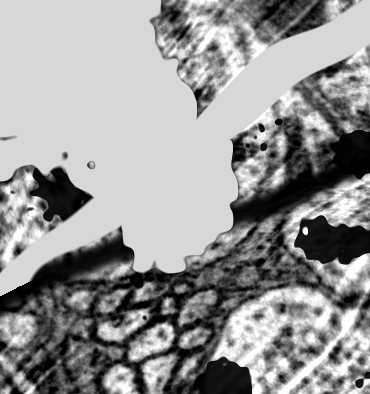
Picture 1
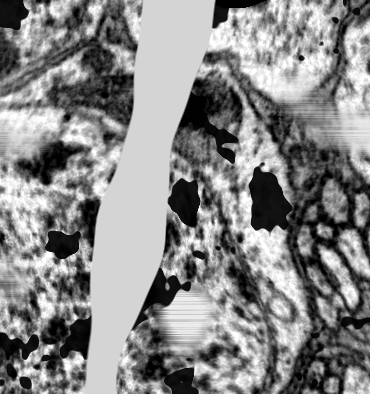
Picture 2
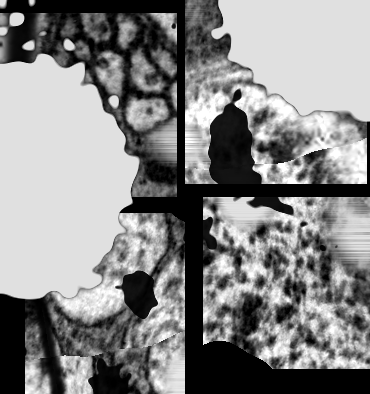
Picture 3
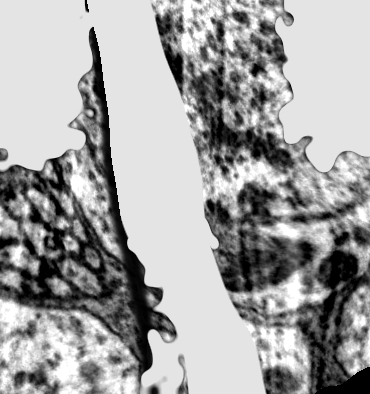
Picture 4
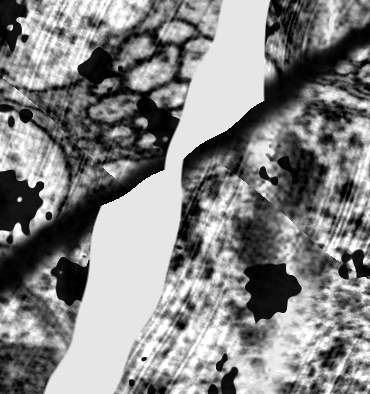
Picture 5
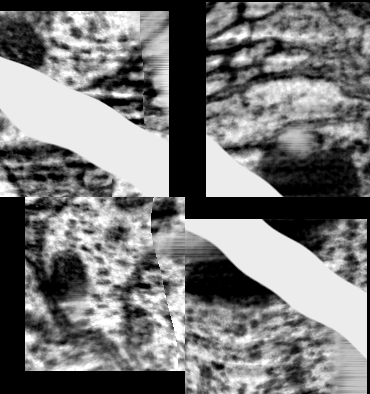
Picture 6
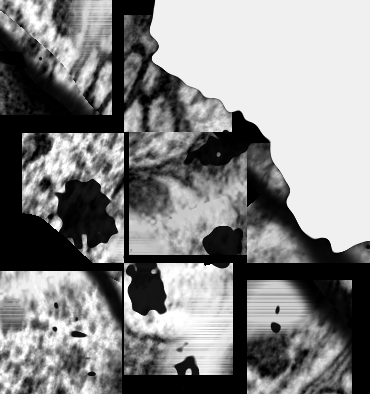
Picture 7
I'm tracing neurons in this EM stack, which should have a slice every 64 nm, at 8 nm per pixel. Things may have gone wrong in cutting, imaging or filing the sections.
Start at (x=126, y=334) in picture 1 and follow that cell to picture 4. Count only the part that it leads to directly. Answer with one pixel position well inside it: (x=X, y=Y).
(x=48, y=208)

